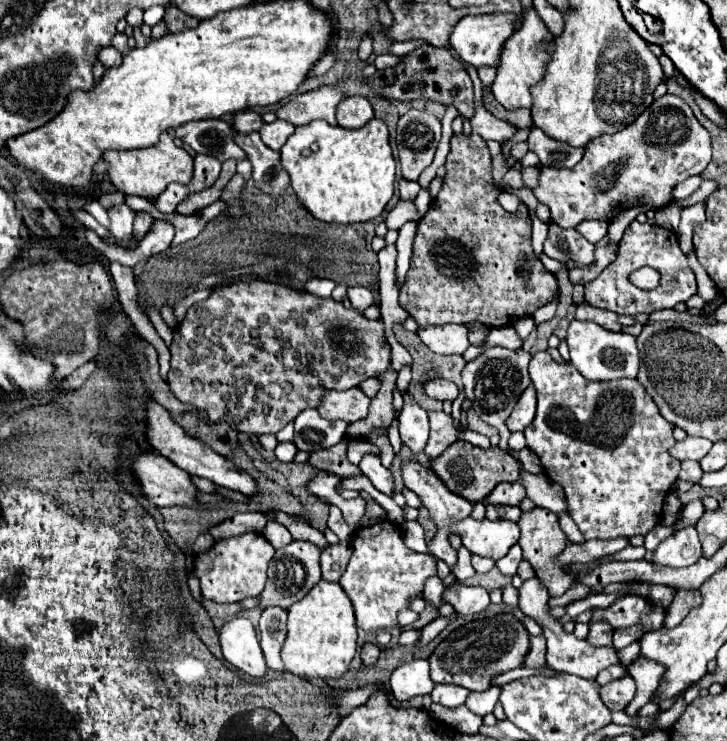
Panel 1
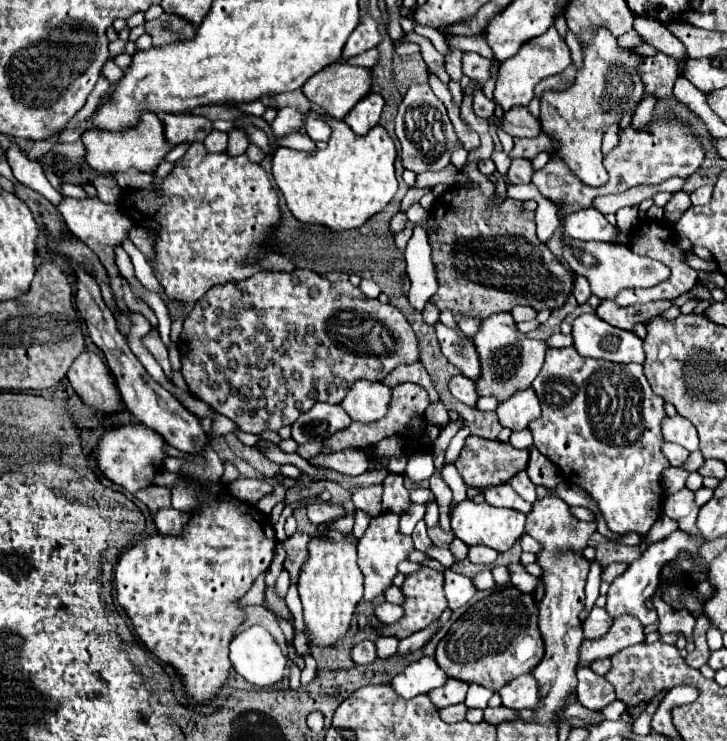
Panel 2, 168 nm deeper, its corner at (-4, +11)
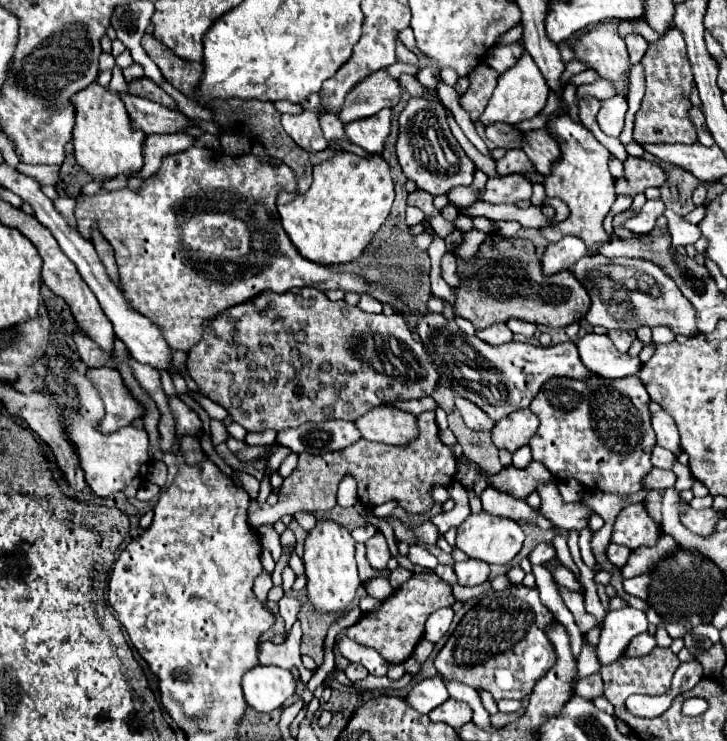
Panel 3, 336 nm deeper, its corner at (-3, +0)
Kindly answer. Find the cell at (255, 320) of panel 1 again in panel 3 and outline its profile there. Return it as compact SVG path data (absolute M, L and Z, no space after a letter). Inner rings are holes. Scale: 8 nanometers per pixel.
M307 288L291 290L285 294L263 292L263 296L259 296L259 300L249 300L247 304L237 304L235 308L229 308L227 312L219 314L211 324L207 324L203 340L187 354L187 364L191 368L189 376L199 386L201 394L205 394L213 402L221 404L233 416L233 420L239 422L249 432L259 432L259 430L269 430L269 428L275 432L281 432L287 428L297 428L305 422L323 422L323 420L333 420L333 418L357 420L359 416L363 416L371 408L381 406L381 404L389 404L393 400L419 400L419 398L431 396L435 392L435 386L439 384L439 372L437 372L435 364L429 362L429 356L427 356L421 340L409 330L403 316L399 316L399 314L391 314L391 316L367 314L367 312L359 310L357 306L349 306L343 300L331 302L317 288L311 288L309 292L307 292Z

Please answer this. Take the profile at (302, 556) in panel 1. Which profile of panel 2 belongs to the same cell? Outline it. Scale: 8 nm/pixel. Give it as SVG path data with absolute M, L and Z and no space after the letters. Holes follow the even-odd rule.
M296 531L292 537L288 537L286 541L282 541L284 549L286 549L286 561L284 561L284 569L290 573L290 583L296 585L298 577L300 577L300 569L308 559L308 543L310 543L310 535L308 533L300 533Z

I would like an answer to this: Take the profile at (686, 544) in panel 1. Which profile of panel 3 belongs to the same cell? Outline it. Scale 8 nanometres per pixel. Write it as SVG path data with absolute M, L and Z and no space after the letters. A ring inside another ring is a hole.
M631 606L621 608L621 610L611 610L603 620L601 640L597 646L599 664L607 666L607 664L617 662L625 654L633 636L645 630L647 630L645 612L635 610Z

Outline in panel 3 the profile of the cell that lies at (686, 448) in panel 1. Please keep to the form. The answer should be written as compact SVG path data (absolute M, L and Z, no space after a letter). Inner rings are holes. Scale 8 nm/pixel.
M659 410L657 414L651 414L651 426L657 434L657 444L679 454L681 452L681 444L679 444L679 430L675 420L665 412Z

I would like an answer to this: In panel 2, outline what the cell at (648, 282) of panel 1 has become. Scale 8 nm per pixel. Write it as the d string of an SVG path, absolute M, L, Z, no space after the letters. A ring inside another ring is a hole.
M572 237L562 239L562 257L568 261L570 269L584 275L590 281L592 293L600 299L612 299L624 287L654 287L668 279L668 267L650 257L640 257L628 249L628 245L608 243L608 241L580 241Z

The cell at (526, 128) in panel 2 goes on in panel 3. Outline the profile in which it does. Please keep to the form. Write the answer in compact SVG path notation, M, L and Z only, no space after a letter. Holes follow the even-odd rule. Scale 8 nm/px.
M531 130L525 136L527 136L527 144L523 144L525 154L529 156L537 172L549 176L553 164L559 162L559 154L561 154L559 144L551 140L551 136L547 136L545 130Z

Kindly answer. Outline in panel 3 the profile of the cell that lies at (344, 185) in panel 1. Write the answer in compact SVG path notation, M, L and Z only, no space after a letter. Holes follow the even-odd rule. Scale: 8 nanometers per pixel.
M339 152L331 160L317 164L313 168L313 184L305 194L291 196L287 192L281 192L277 196L277 210L281 216L281 226L287 232L293 246L297 248L297 252L315 264L329 266L329 264L355 262L363 256L371 238L387 220L393 198L395 198L395 192L393 192L393 180L389 174L389 166L379 154L371 158L361 158L353 152Z

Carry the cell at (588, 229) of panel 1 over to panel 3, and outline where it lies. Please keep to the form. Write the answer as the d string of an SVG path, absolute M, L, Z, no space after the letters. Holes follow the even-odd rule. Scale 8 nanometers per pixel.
M563 238L555 244L549 244L541 258L541 270L545 276L553 276L561 270L571 270L579 258L585 256L581 240Z

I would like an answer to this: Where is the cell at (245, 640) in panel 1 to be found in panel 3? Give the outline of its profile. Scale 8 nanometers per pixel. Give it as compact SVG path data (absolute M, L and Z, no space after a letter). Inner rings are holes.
M257 666L243 676L245 700L261 714L281 708L283 702L295 694L295 686L297 682L291 670L277 666Z

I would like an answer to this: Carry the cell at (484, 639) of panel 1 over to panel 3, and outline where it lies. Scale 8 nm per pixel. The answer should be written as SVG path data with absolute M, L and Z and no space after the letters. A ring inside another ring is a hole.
M519 584L501 592L489 592L461 618L455 632L449 636L449 640L437 654L435 668L441 676L449 680L459 680L475 690L491 692L495 700L525 700L533 692L537 680L543 678L549 672L549 668L557 662L555 648L547 638L547 626L551 624L555 624L555 616L539 600L537 588L527 588Z

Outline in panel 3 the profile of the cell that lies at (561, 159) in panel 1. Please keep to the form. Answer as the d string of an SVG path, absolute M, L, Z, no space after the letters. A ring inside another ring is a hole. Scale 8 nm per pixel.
M507 150L501 160L497 160L497 174L507 176L507 174L519 174L519 172L531 172L533 164L527 160L527 154L523 150Z

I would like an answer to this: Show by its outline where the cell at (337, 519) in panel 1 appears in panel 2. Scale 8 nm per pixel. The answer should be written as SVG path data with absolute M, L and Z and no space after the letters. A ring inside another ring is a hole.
M312 503L308 505L308 517L312 523L328 523L332 519L340 519L346 515L346 509L336 503Z

